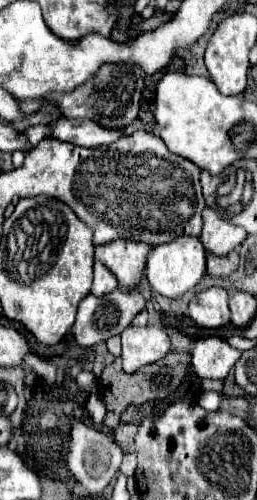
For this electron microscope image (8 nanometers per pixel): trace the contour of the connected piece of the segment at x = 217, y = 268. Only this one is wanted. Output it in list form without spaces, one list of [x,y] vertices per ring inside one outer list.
[[[230,252],[228,256],[212,256],[212,254],[208,254],[206,272],[210,276],[230,276],[232,272],[238,270],[238,264],[240,264],[238,252]]]

